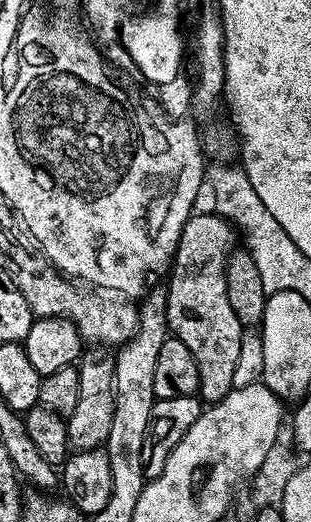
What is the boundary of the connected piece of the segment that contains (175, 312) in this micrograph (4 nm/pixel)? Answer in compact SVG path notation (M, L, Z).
M194 213L181 231L177 254L173 256L167 282L167 321L169 330L191 353L201 374L199 395L215 404L233 390L232 374L239 357L243 325L231 309L225 292L225 264L234 250L234 228L216 213Z

